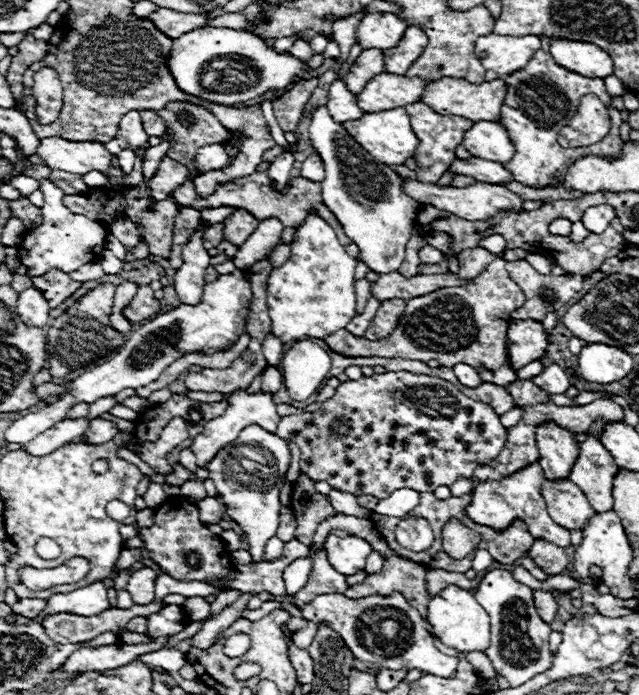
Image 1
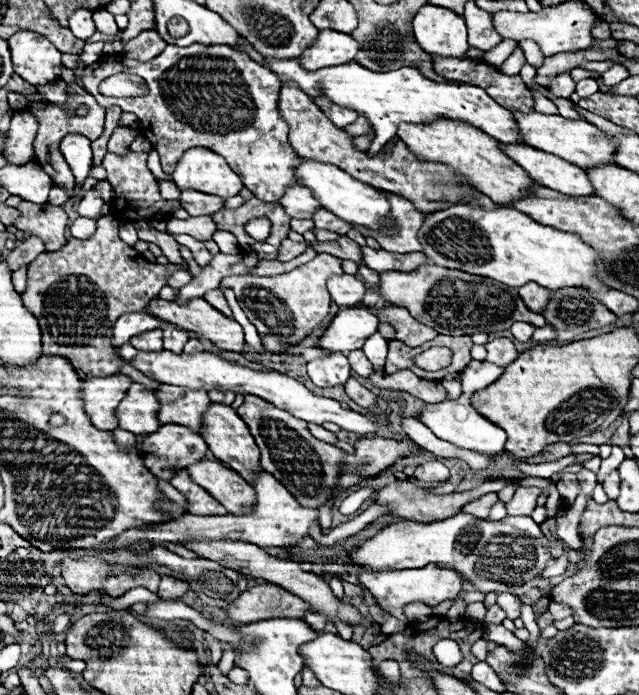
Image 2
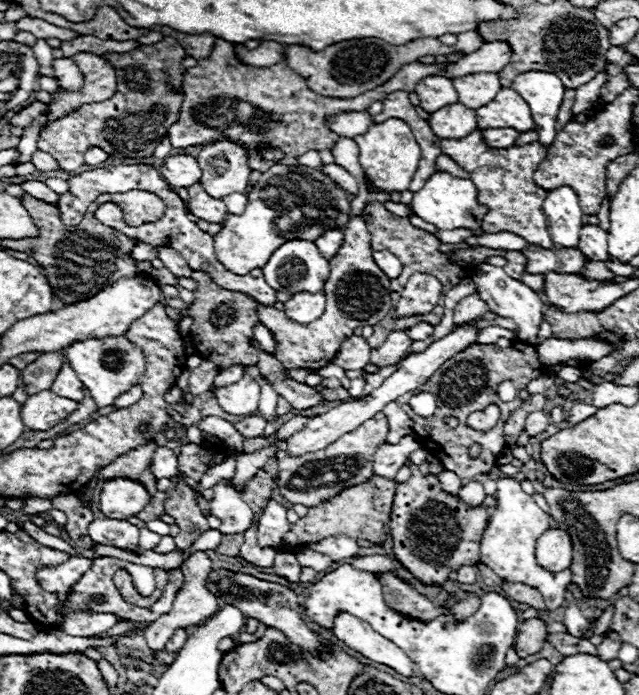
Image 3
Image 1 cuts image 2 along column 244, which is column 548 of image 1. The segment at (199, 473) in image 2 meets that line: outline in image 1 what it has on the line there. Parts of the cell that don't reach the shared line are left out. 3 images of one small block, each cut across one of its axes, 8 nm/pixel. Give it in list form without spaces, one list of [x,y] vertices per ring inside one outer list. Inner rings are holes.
[[[546,480],[540,492],[548,506],[548,514],[562,528],[584,530],[586,524],[596,514],[584,492],[580,492],[580,488],[576,488],[576,484],[572,484],[570,480],[564,482]]]

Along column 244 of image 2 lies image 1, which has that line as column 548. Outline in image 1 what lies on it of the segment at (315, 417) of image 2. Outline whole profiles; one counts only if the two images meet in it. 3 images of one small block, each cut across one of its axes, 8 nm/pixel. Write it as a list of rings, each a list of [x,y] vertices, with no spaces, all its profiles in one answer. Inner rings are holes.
[[[550,364],[548,368],[544,368],[538,376],[532,378],[532,382],[548,394],[564,394],[570,388],[568,374],[558,364]]]

